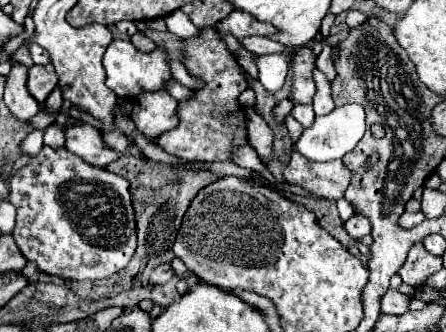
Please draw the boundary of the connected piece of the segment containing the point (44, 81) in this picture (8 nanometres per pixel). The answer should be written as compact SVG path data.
M51 64L45 66L31 66L29 68L29 80L27 80L29 92L37 102L45 102L45 98L51 94L51 90L57 86L57 74Z

